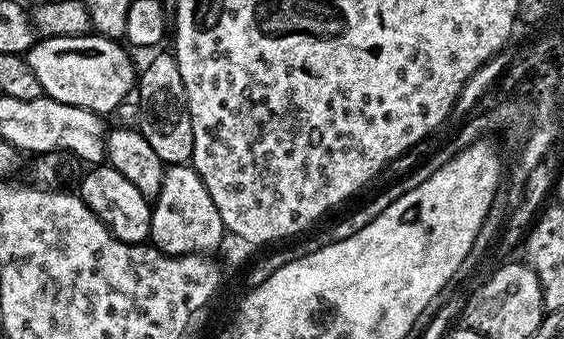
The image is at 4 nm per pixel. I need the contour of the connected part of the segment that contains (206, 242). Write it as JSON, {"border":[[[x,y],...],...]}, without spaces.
{"border":[[[175,163],[173,165],[166,167],[166,172],[164,173],[164,185],[160,185],[160,193],[152,201],[152,206],[150,209],[150,237],[149,242],[156,249],[160,249],[165,255],[205,255],[209,256],[210,251],[217,252],[222,246],[223,236],[227,234],[226,226],[224,221],[220,221],[220,213],[216,209],[216,204],[212,202],[212,197],[208,193],[208,189],[204,189],[204,181],[200,181],[200,177],[196,172],[194,172],[193,166],[187,165],[185,163]]]}

